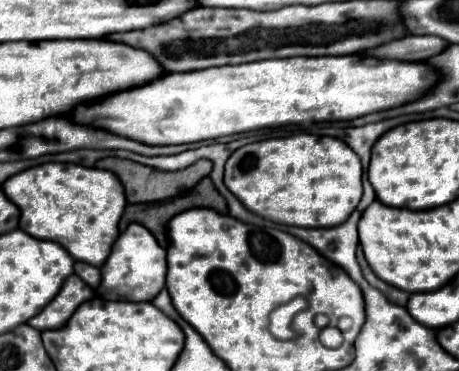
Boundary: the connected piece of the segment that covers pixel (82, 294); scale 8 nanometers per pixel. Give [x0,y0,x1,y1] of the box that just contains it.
[30,274,94,330]

